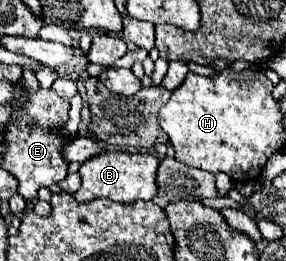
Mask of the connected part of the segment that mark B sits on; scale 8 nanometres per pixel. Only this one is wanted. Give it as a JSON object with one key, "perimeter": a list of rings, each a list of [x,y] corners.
{"perimeter":[[[101,152],[87,162],[81,164],[79,174],[83,184],[75,194],[77,202],[87,202],[93,198],[111,198],[117,202],[135,202],[135,200],[151,200],[157,194],[155,172],[159,160],[153,154],[127,154],[127,152]]]}

